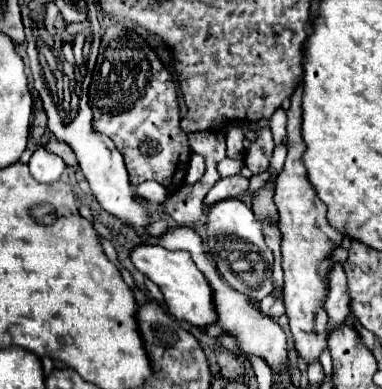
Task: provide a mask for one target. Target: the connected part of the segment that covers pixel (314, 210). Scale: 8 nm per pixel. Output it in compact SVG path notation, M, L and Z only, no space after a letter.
M299 80L293 96L291 106L287 110L287 160L277 176L275 188L275 206L279 210L279 230L283 236L281 242L281 256L283 256L283 270L285 270L285 286L283 286L283 304L289 316L289 328L293 334L297 354L307 362L313 364L319 360L321 352L327 348L327 324L329 314L325 310L325 302L329 296L327 278L331 272L331 254L341 244L341 234L329 224L325 216L325 204L321 204L317 192L309 184L303 154L305 142L301 136L301 96L303 96L303 80Z

